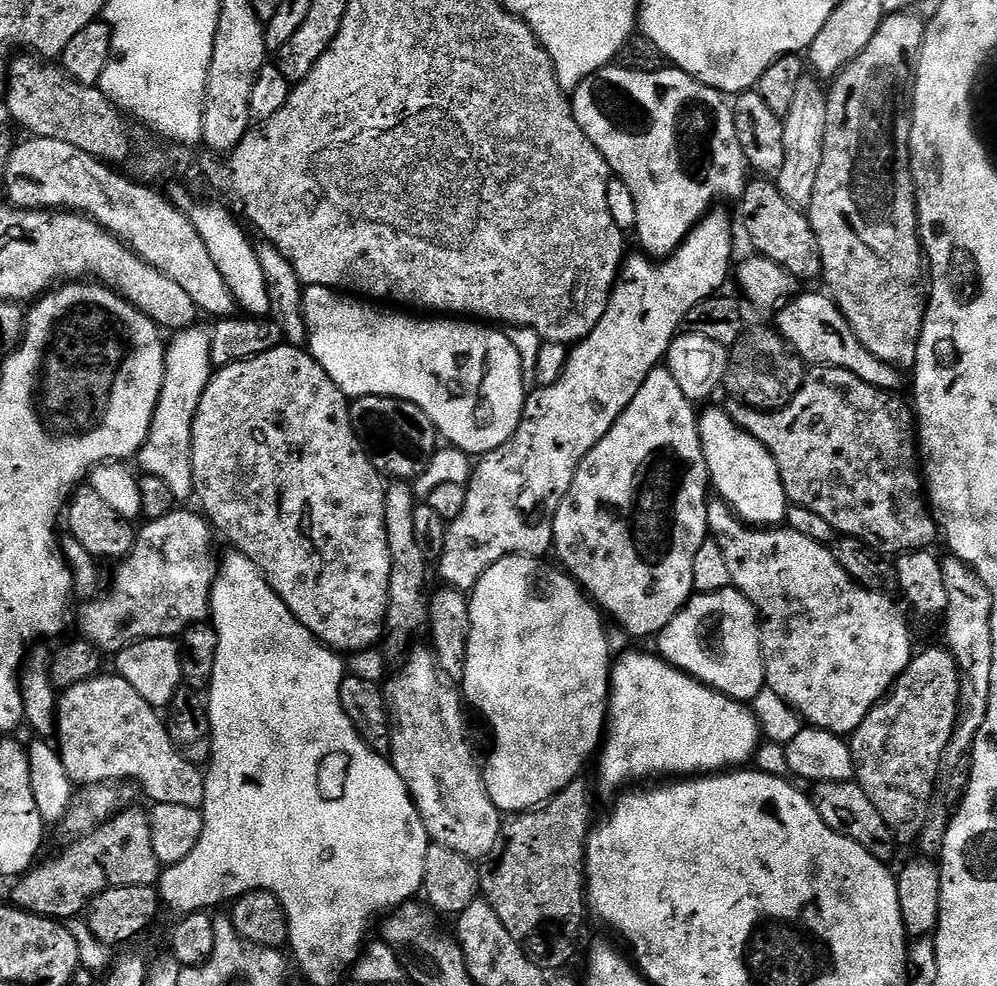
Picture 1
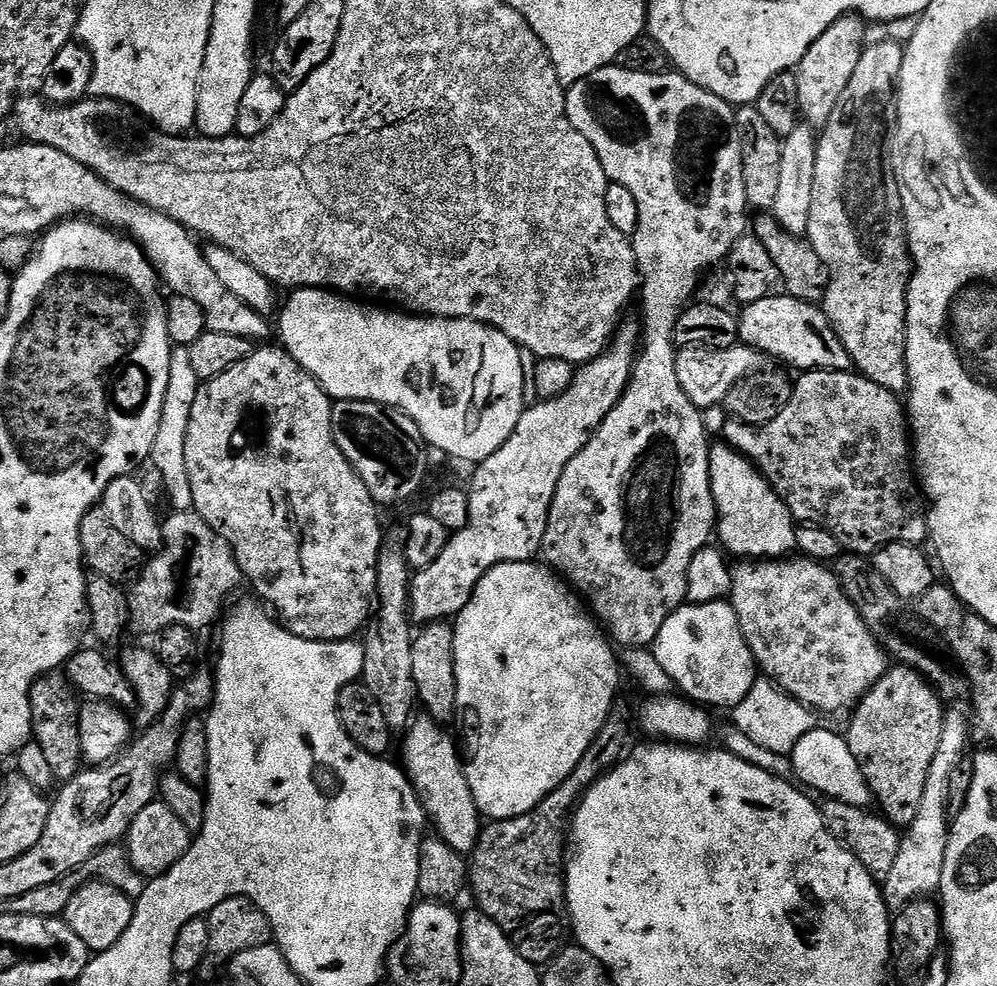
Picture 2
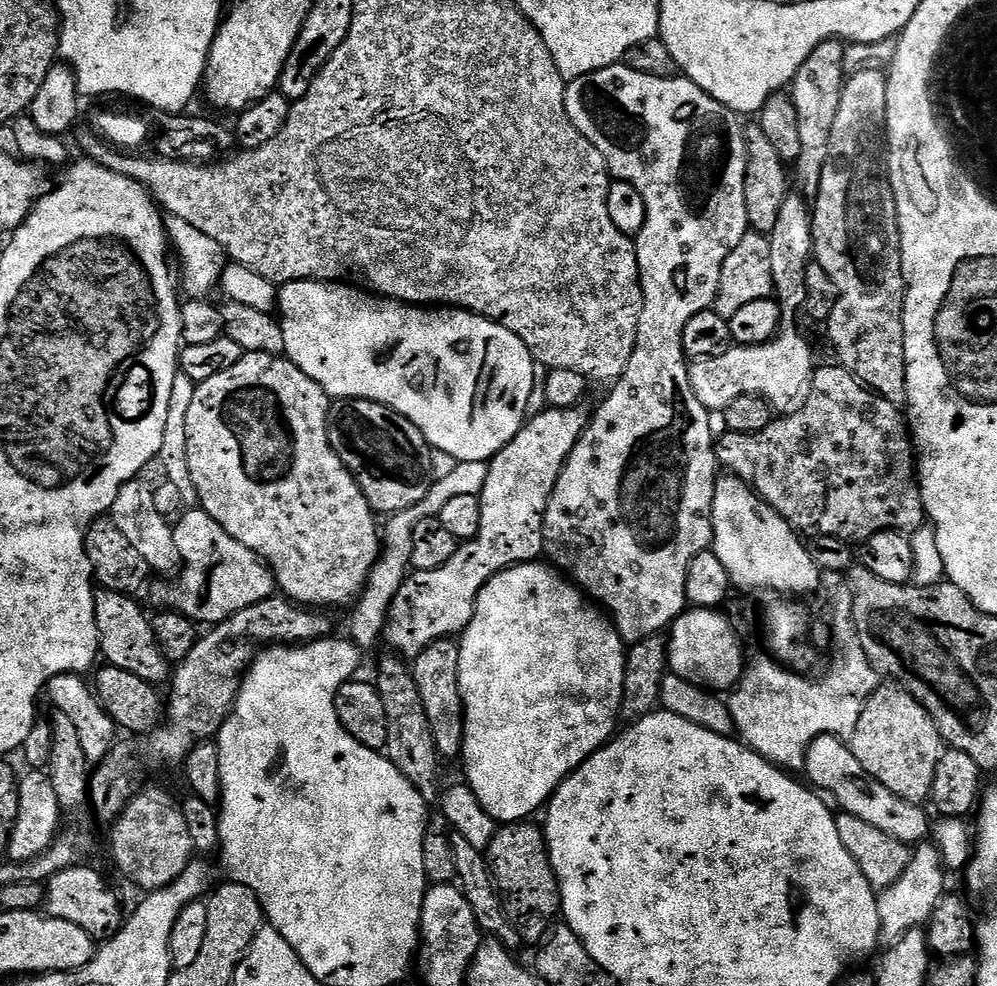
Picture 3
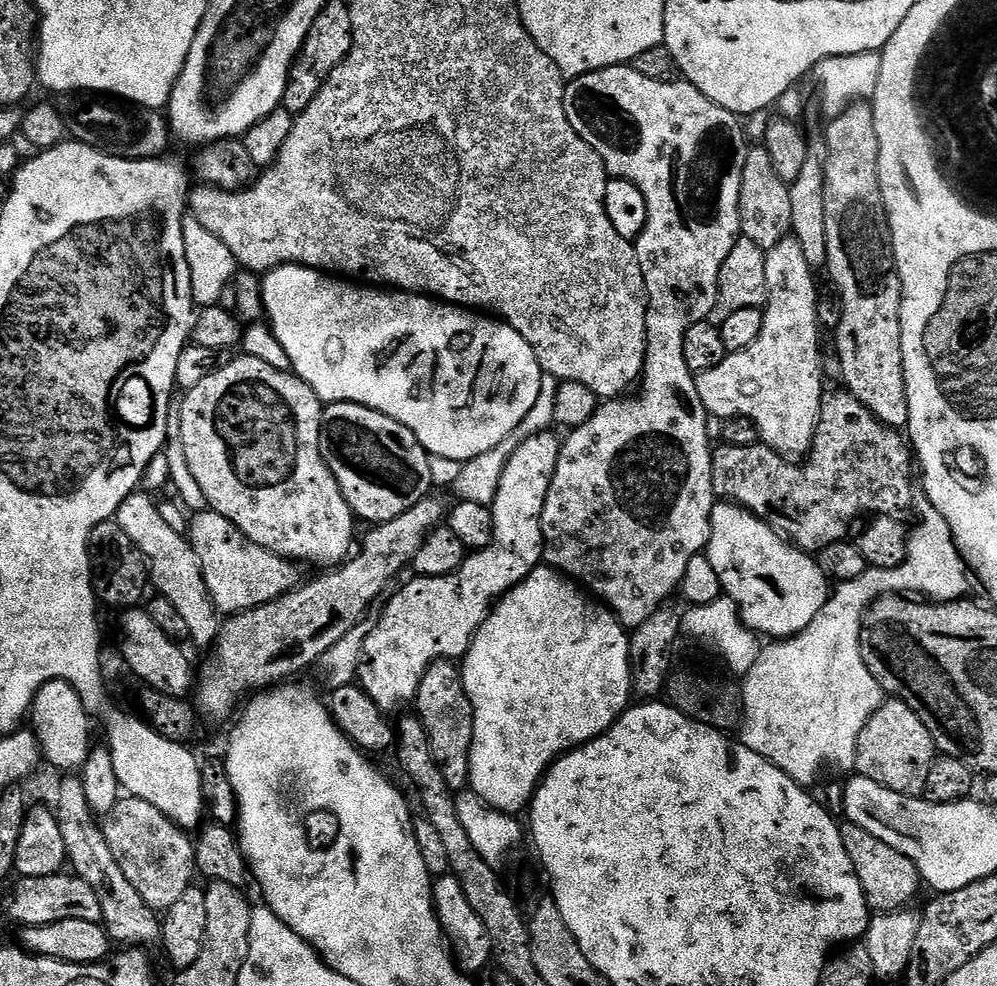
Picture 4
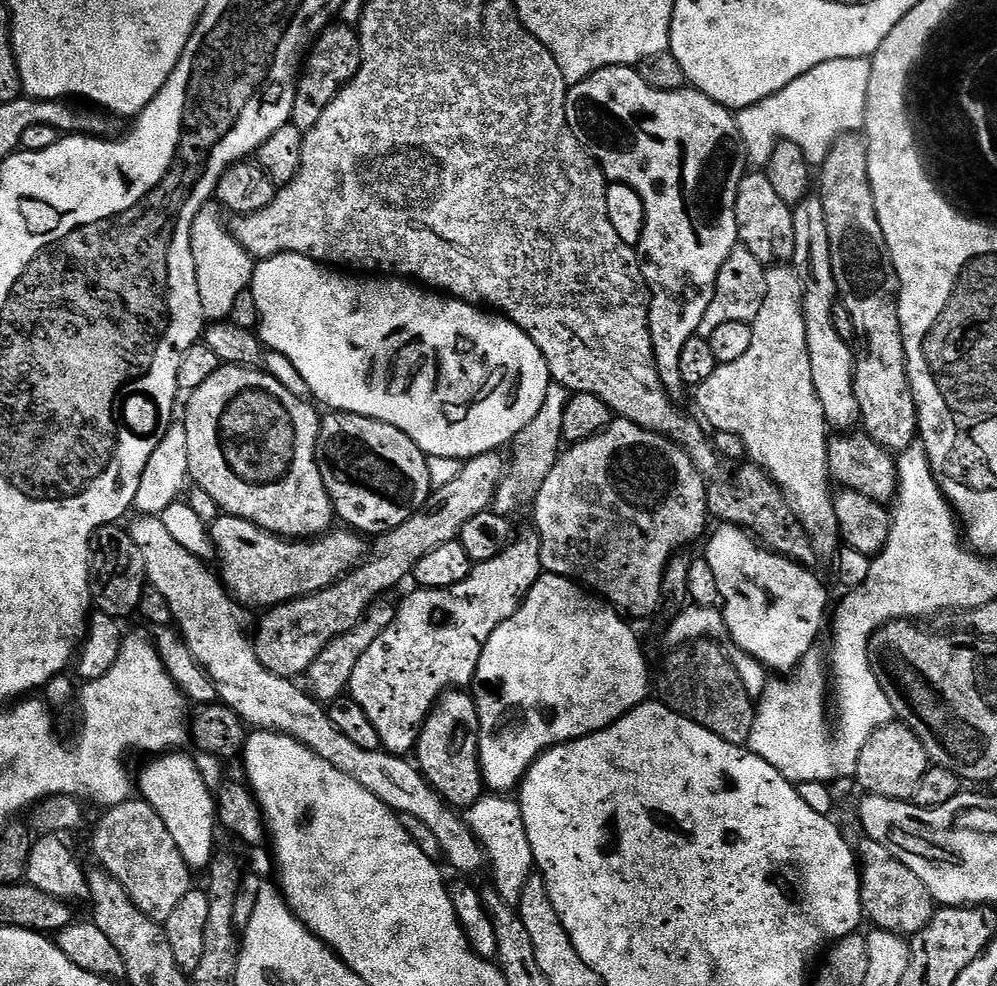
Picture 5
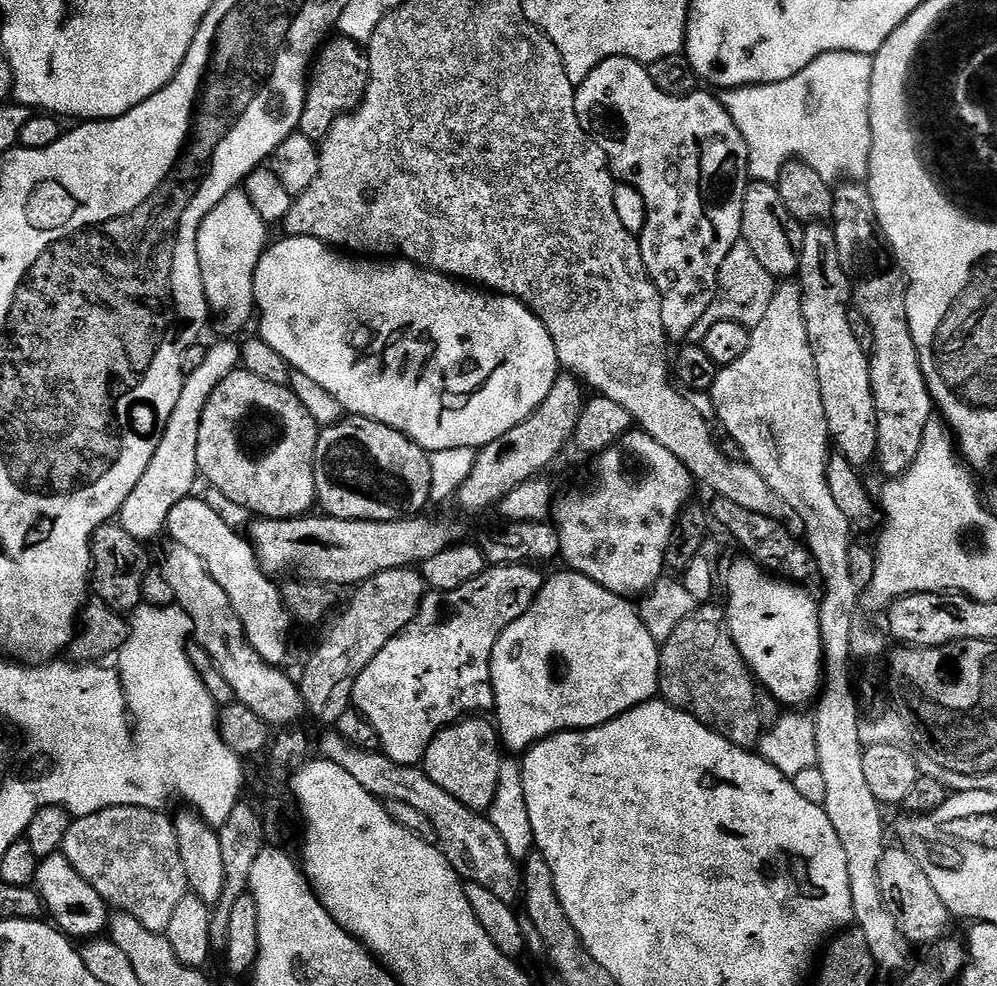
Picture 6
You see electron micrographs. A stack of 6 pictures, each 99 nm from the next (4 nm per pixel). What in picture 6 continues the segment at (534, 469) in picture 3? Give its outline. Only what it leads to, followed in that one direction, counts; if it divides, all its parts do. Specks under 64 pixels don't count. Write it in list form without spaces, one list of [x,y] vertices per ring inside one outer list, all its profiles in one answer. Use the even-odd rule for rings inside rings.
[[[530,564],[488,566],[485,567],[482,574],[478,574],[478,578],[466,582],[466,586],[458,586],[458,590],[450,590],[449,592],[429,591],[425,595],[423,602],[420,604],[418,614],[404,627],[403,632],[399,636],[394,637],[390,642],[386,642],[386,646],[382,646],[382,650],[378,650],[374,662],[370,662],[370,666],[366,666],[366,670],[362,670],[362,674],[358,674],[358,682],[354,682],[352,703],[355,711],[361,712],[370,722],[370,726],[374,726],[374,734],[378,734],[378,738],[380,739],[379,751],[399,764],[419,765],[424,759],[430,742],[444,728],[449,728],[457,720],[463,720],[473,714],[488,714],[495,709],[496,695],[492,693],[491,682],[492,651],[500,635],[518,618],[522,618],[522,614],[526,614],[528,607],[535,602],[536,595],[542,590],[546,579],[545,573],[542,574],[540,571],[541,569],[539,567]]]

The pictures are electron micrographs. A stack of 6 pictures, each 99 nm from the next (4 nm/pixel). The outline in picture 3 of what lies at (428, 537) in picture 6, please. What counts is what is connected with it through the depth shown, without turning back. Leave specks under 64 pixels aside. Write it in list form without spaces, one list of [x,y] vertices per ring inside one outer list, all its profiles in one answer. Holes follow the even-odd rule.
[[[197,506],[183,514],[185,516],[174,524],[174,542],[182,565],[175,577],[177,580],[173,584],[157,586],[156,600],[160,606],[190,617],[191,620],[196,621],[197,625],[215,626],[226,618],[238,614],[238,610],[246,610],[246,606],[254,606],[273,595],[272,569],[254,554],[254,550],[246,550],[246,546],[242,546],[238,538],[230,538],[230,534],[226,534],[226,530],[222,530],[222,526],[218,526],[218,522],[214,522],[214,518],[210,518],[210,514],[206,514],[203,508]]]

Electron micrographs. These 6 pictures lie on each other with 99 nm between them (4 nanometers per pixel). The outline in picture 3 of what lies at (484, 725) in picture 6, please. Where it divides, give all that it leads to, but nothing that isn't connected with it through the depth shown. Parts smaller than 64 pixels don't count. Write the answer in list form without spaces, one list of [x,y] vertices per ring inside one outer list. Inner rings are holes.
[[[455,639],[435,640],[422,650],[410,664],[412,677],[422,694],[426,718],[434,734],[437,754],[445,761],[452,760],[464,751],[464,699],[460,693],[460,645]]]

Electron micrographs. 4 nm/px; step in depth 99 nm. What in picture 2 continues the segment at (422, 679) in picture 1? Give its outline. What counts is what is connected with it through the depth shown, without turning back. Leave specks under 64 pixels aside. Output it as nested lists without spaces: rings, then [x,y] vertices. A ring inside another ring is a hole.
[[[435,718],[413,719],[403,733],[403,771],[416,789],[427,819],[436,823],[435,831],[455,852],[470,854],[475,850],[482,831],[482,813],[476,805],[474,794],[468,781],[466,764],[460,761],[460,752],[447,732],[445,725]]]

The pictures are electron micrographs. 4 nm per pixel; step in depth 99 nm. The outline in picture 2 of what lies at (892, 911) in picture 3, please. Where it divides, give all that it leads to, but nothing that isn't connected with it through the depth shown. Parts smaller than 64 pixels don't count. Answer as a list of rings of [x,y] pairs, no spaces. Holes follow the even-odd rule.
[[[951,707],[944,715],[942,742],[938,742],[937,753],[930,764],[930,774],[926,778],[925,793],[922,794],[917,817],[914,818],[914,822],[907,825],[900,839],[899,854],[895,858],[893,869],[885,876],[882,884],[884,900],[889,909],[902,909],[912,900],[931,895],[940,887],[946,846],[949,844],[950,774],[954,772],[954,767],[958,766],[958,762],[965,759],[965,750],[970,741],[971,721],[967,709]]]

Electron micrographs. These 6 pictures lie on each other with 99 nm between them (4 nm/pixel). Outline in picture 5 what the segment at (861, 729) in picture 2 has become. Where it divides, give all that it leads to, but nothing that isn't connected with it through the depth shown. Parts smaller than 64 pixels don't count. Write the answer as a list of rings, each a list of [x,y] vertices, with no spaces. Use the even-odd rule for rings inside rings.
[[[893,722],[874,730],[862,747],[858,758],[855,783],[860,783],[865,793],[874,796],[885,796],[895,800],[911,801],[918,790],[918,782],[922,782],[922,774],[930,767],[926,754],[926,746],[914,734],[914,730],[903,722]]]

